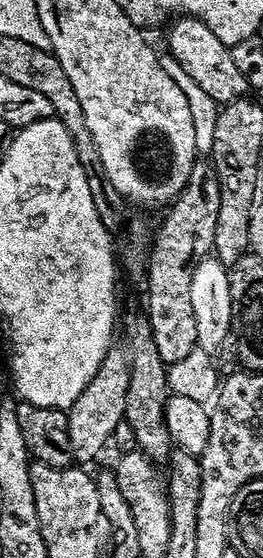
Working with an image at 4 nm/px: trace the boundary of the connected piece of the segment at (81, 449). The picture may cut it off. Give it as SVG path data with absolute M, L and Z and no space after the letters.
M123 346L109 347L106 357L102 357L102 365L96 376L78 393L72 406L67 408L68 428L70 429L70 449L72 458L77 464L88 465L104 451L104 446L113 442L113 435L120 423L124 422L126 409L126 389L130 389L130 361L128 352Z

